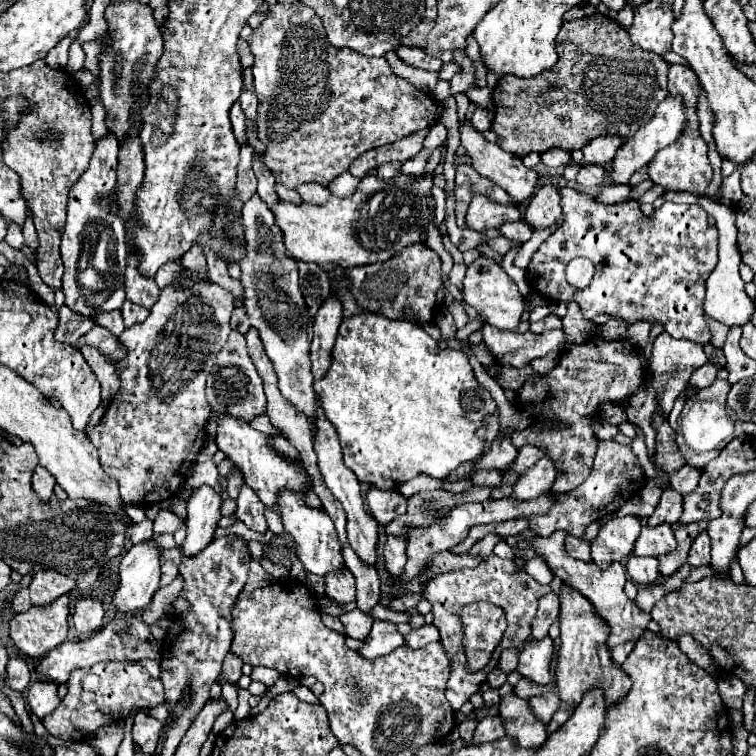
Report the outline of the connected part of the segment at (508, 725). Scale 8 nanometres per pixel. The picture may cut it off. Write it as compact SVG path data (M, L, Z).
M516 692L502 696L500 718L504 722L506 734L516 738L518 744L524 748L540 746L548 738L546 724L542 724L542 722L538 722L538 718L534 718L534 712L530 710L528 700L520 698Z

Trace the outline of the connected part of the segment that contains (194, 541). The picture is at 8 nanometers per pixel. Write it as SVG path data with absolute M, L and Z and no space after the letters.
M204 484L194 490L192 498L188 500L188 534L182 544L182 552L186 556L196 556L212 542L214 530L222 518L220 506L222 496L212 486Z

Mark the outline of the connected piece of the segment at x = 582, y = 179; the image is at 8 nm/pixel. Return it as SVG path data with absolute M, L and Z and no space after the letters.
M582 166L576 182L588 192L596 192L608 182L608 170L604 170L602 166Z

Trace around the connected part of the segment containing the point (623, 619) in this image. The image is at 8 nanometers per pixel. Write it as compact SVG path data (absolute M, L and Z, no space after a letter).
M558 530L558 532L554 532L548 538L536 536L534 540L532 538L524 538L524 540L530 542L530 546L532 546L532 550L534 550L536 556L544 558L544 562L554 572L554 576L558 576L560 580L564 580L566 584L570 584L572 588L576 588L578 592L582 592L594 604L596 612L602 618L606 618L606 622L610 622L610 648L614 648L618 644L624 644L630 638L638 640L640 634L646 630L646 626L650 622L650 614L644 614L634 604L634 600L630 600L624 594L624 584L626 584L626 570L624 570L624 566L620 562L614 562L608 570L600 570L596 564L576 560L576 558L568 556L568 552L564 548L565 537L566 532Z

